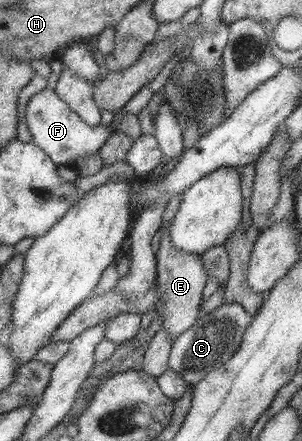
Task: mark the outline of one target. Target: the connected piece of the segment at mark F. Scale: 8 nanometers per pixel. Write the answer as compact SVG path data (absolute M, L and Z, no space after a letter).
M46 87L38 91L36 95L30 97L24 110L24 123L26 129L30 131L30 142L36 147L40 147L46 155L55 163L56 166L63 165L70 167L74 159L88 157L98 151L106 138L115 131L114 123L106 126L101 123L94 127L86 125L78 117L78 114L71 110L62 99L54 93L54 90Z

